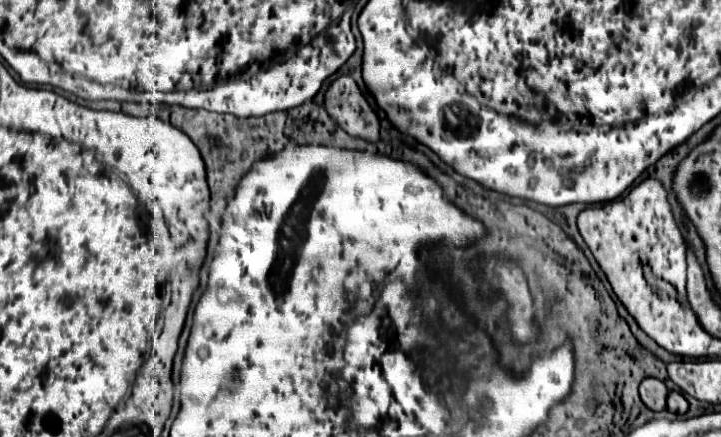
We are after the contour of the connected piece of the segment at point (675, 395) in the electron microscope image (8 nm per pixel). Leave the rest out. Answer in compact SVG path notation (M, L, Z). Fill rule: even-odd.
M671 390L671 392L669 392L669 396L667 396L667 408L669 408L671 412L685 414L685 412L687 412L687 408L689 408L689 402L687 402L679 392Z

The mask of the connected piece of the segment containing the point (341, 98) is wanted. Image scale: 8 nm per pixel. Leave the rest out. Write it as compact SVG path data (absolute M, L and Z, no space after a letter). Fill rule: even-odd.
M339 76L325 94L325 108L339 126L365 140L379 140L379 118L351 76Z

